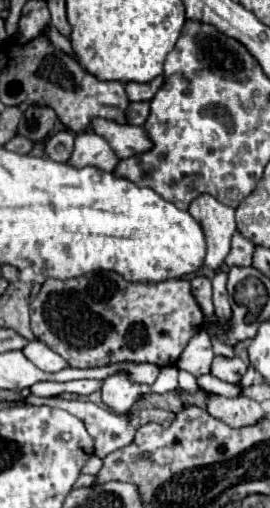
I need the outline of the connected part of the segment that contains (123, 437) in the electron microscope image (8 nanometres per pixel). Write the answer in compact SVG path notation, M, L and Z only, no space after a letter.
M28 396L24 398L24 404L48 404L48 406L58 406L74 414L86 424L88 434L94 438L94 454L98 458L106 458L110 452L130 444L134 440L136 428L124 418L116 416L92 402L84 400L50 400L50 398L36 398Z

